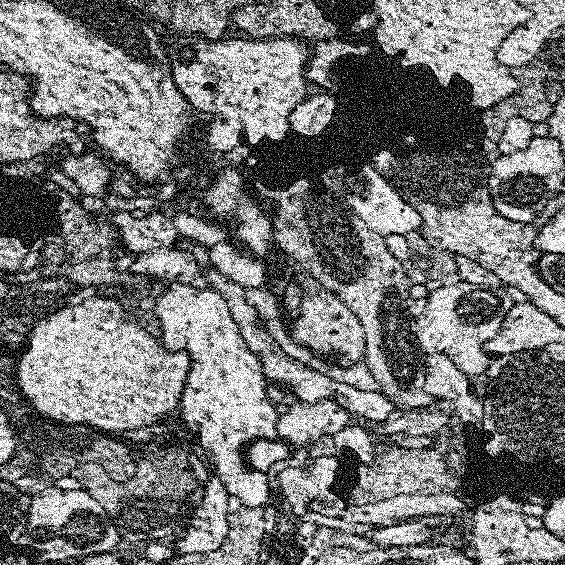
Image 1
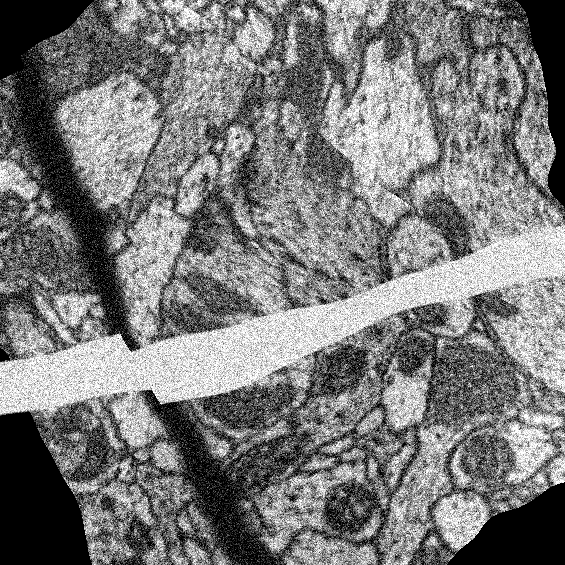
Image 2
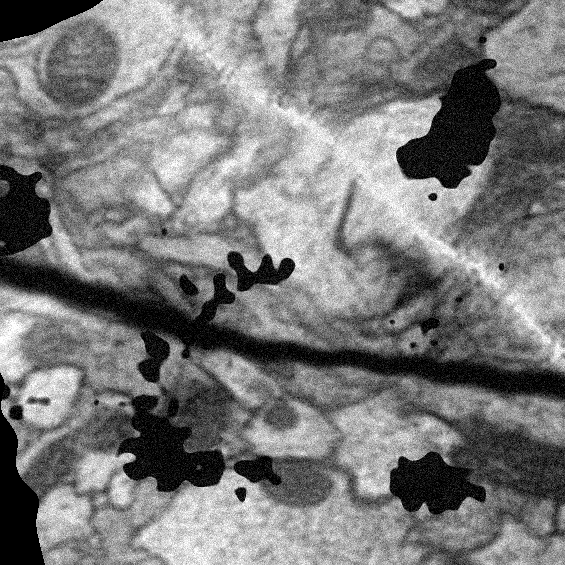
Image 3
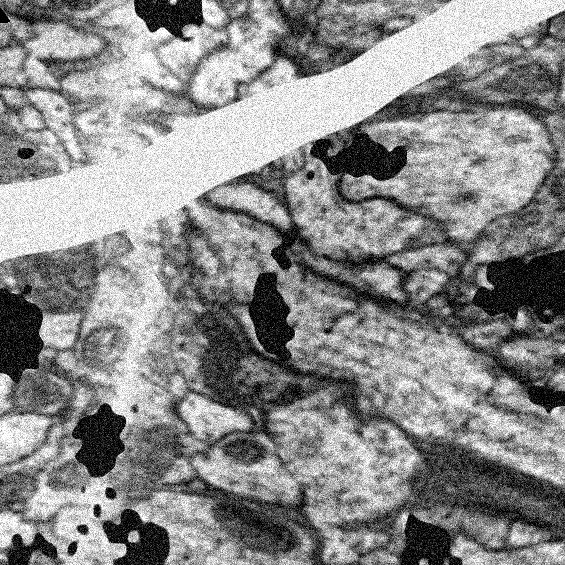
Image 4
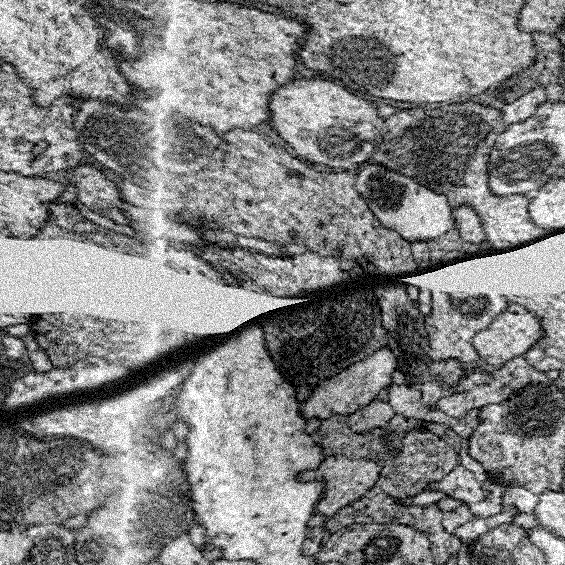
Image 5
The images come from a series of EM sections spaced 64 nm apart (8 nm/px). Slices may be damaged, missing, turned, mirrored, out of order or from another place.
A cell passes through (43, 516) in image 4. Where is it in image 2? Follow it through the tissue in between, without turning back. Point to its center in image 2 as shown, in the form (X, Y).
(488, 456)

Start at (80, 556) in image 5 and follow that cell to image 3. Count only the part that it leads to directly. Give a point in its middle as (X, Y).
(343, 61)

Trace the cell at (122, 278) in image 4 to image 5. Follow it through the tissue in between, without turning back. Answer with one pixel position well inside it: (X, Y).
(459, 306)

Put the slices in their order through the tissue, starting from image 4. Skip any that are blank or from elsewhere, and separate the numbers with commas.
4, 3, 1, 2, 5

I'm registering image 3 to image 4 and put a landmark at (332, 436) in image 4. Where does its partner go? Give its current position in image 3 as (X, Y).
(376, 428)

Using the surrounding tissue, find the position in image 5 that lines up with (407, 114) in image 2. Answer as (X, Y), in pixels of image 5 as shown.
(237, 27)

